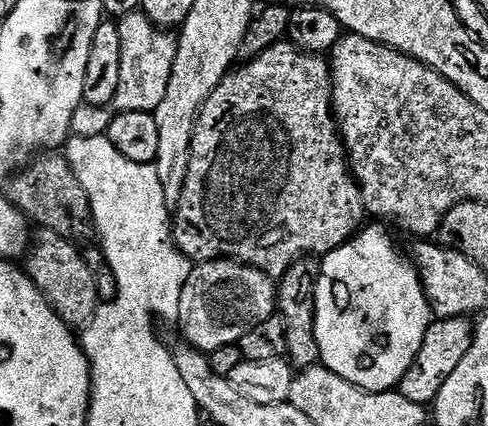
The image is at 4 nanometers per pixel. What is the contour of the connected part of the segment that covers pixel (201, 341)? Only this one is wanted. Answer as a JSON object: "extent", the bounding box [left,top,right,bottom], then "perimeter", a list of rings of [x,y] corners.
{"extent":[176,259,276,353],"perimeter":[[[213,259],[210,263],[200,263],[190,268],[190,276],[184,285],[184,293],[180,293],[180,313],[176,320],[176,326],[182,330],[184,337],[183,342],[192,347],[194,350],[203,353],[215,351],[218,348],[223,348],[224,345],[238,343],[247,333],[252,333],[252,329],[256,329],[256,325],[261,325],[263,321],[268,321],[276,314],[276,283],[271,276],[265,275],[260,269],[250,267],[247,263],[235,263],[232,259]]]}

